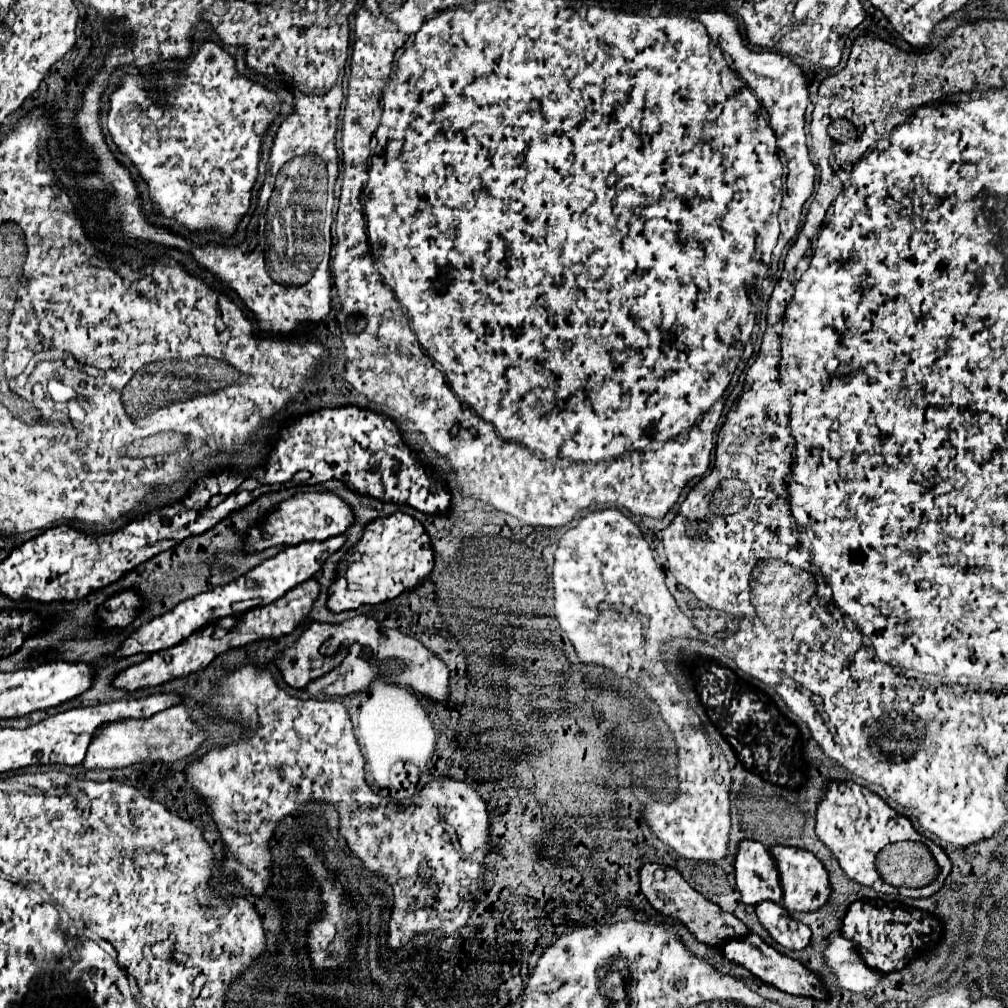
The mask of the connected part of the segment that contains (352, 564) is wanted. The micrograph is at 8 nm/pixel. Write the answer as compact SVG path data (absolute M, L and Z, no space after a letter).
M396 512L366 524L362 538L340 558L336 578L328 588L326 608L334 614L356 610L360 604L380 604L424 582L434 566L430 536L416 518Z

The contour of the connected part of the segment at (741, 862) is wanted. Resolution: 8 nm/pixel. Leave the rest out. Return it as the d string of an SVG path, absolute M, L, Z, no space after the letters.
M740 842L738 856L736 856L736 882L738 890L742 894L742 900L746 904L760 904L760 902L782 902L782 886L776 862L768 848L764 848L760 842Z

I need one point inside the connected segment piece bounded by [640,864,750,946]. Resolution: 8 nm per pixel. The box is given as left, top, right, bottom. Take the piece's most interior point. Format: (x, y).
(672, 896)

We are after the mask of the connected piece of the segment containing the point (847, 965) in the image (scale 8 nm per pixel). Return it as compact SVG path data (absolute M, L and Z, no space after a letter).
M846 938L834 940L824 950L824 956L828 960L828 966L836 974L838 984L848 988L850 992L870 992L882 980L882 972L866 966L860 952L856 950L856 944Z

